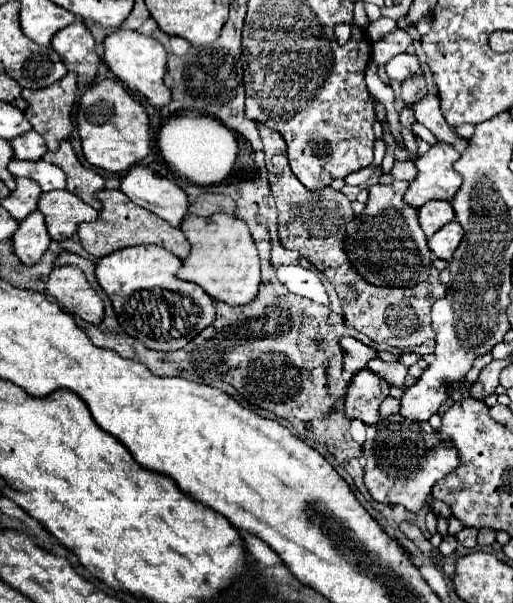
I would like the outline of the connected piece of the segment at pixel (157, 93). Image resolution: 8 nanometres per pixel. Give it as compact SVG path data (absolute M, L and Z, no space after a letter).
M118 29L110 33L104 39L104 61L110 67L110 71L122 79L122 83L130 89L134 97L144 99L148 105L162 109L172 101L170 89L164 85L164 75L166 75L166 51L162 43L158 43L152 37L146 37L136 31L126 31Z

